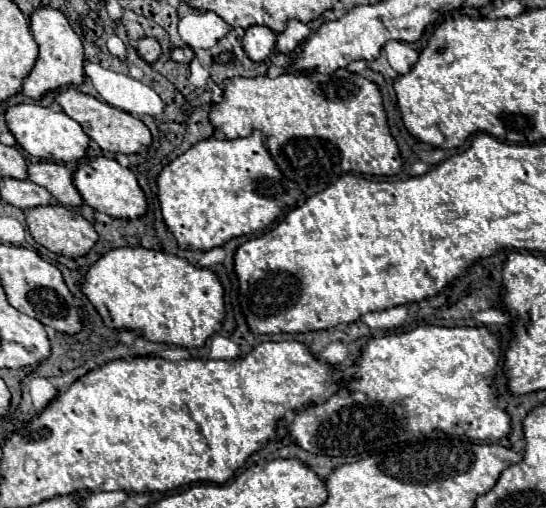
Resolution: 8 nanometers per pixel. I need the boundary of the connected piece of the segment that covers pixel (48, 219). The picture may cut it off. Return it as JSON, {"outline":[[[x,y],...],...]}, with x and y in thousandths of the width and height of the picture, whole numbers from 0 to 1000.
{"outline":[[[88,402],[88,406],[66,406],[66,409],[51,409],[48,413],[48,441],[51,441],[51,453],[59,461],[59,469],[77,480],[81,488],[110,500],[110,496],[121,496],[125,504],[154,504],[168,484],[172,476],[179,472],[179,461],[172,453],[172,445],[154,429],[147,425],[143,417],[114,406],[114,402]]]}

